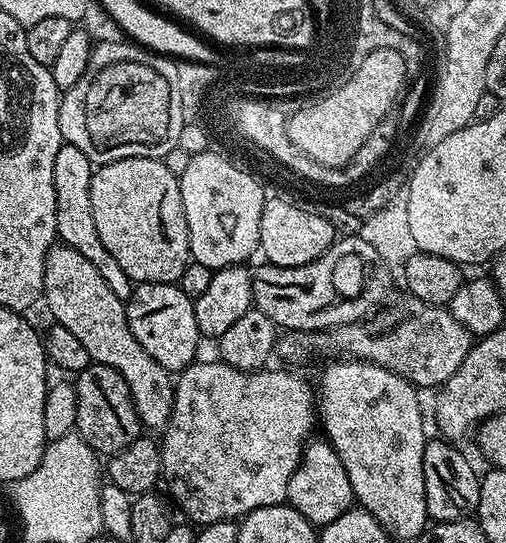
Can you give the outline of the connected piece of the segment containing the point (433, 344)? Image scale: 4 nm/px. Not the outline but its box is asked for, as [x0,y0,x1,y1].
[277,305,473,391]

